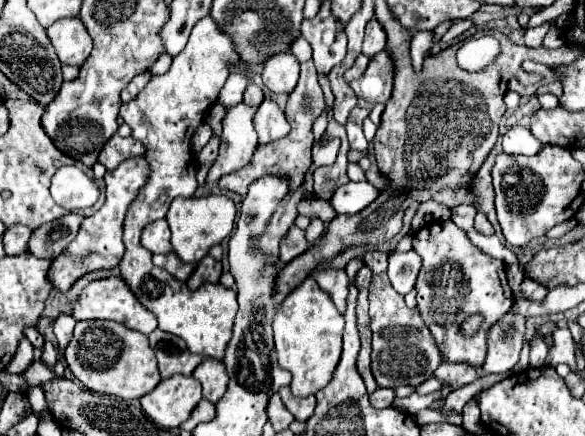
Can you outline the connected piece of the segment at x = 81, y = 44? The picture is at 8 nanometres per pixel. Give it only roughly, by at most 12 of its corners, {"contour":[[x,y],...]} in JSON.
{"contour":[[79,18],[57,20],[47,36],[61,64],[81,66],[91,36]]}

